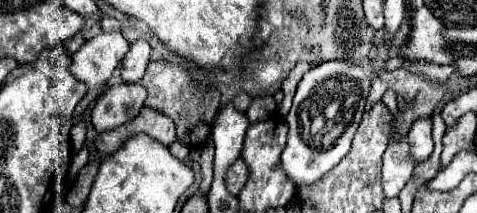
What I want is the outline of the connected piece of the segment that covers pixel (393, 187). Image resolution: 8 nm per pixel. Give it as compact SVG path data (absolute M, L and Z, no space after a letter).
M392 139L388 149L384 151L384 167L382 167L382 189L386 197L398 197L402 187L412 179L414 159L410 157L408 139Z

